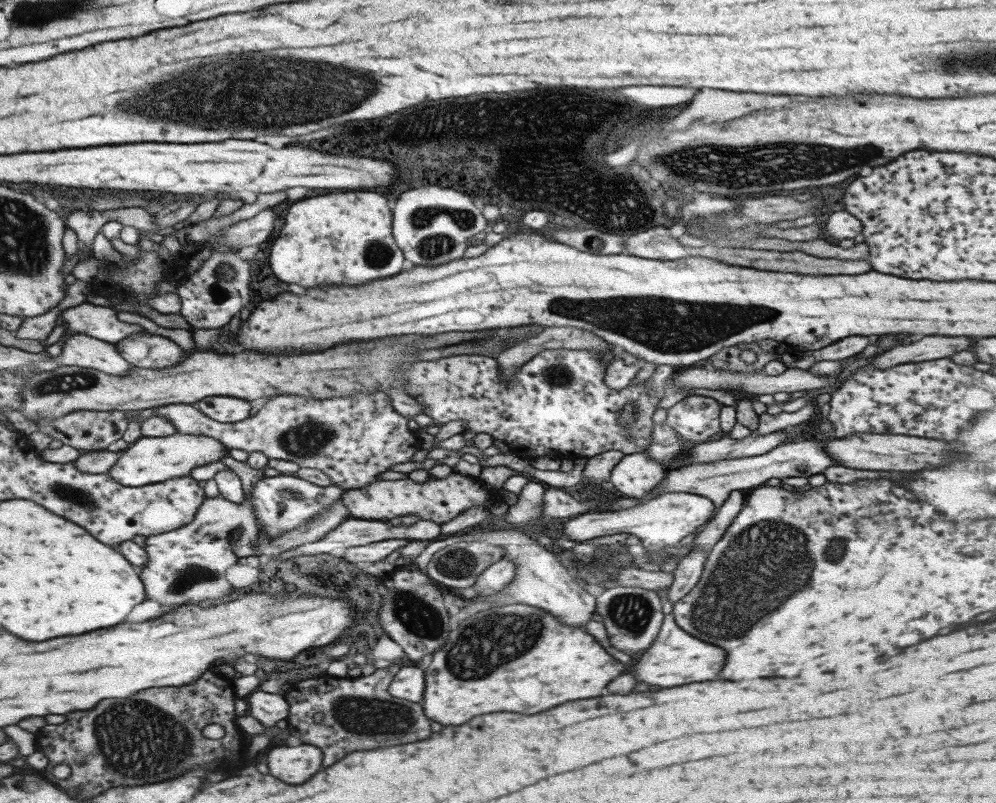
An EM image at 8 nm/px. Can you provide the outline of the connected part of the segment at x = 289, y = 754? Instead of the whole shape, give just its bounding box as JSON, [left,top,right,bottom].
[268,746,322,784]

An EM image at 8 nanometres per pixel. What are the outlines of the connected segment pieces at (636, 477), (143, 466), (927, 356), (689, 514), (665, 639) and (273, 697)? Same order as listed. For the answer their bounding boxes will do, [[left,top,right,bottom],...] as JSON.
[[610,452,665,499],[107,433,228,487],[868,335,974,370],[564,492,716,547],[632,614,724,688],[246,690,288,728]]

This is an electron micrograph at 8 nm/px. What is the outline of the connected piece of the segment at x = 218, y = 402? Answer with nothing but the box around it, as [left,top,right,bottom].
[198,396,250,423]

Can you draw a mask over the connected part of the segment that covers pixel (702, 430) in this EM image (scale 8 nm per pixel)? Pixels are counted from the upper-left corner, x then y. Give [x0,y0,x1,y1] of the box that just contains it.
[666,396,722,443]

